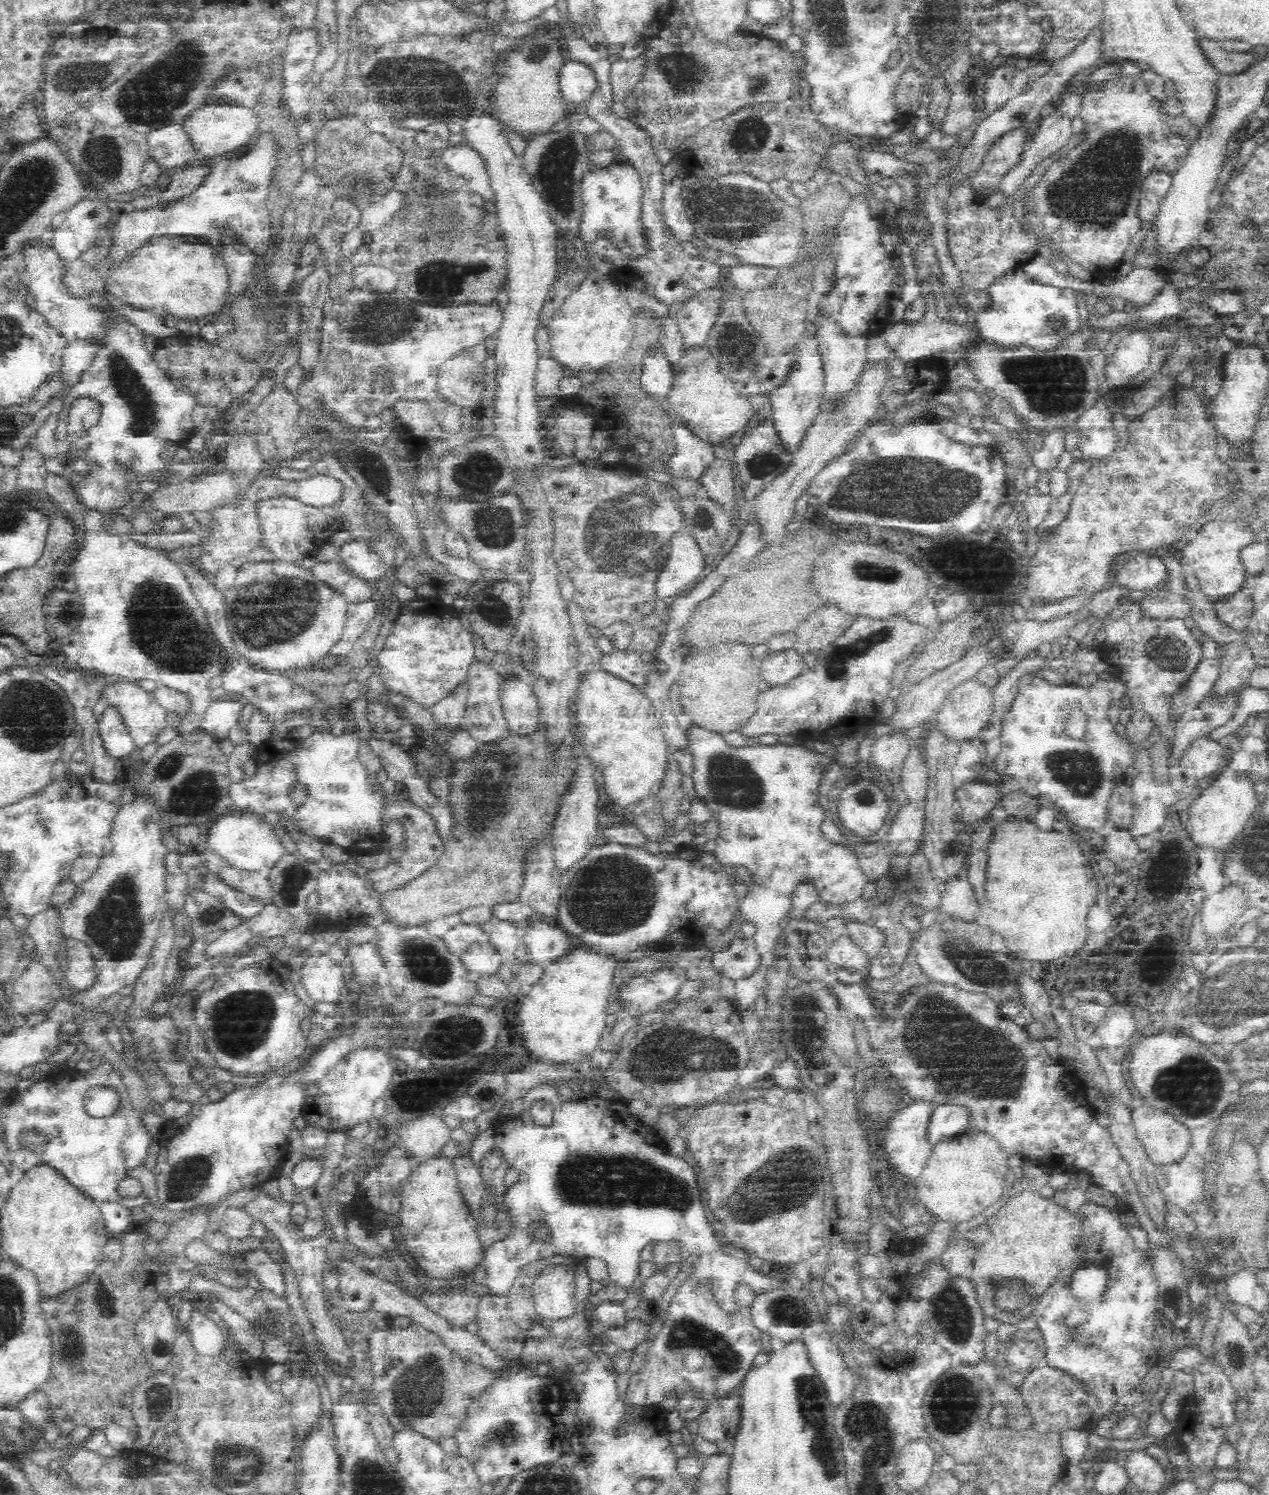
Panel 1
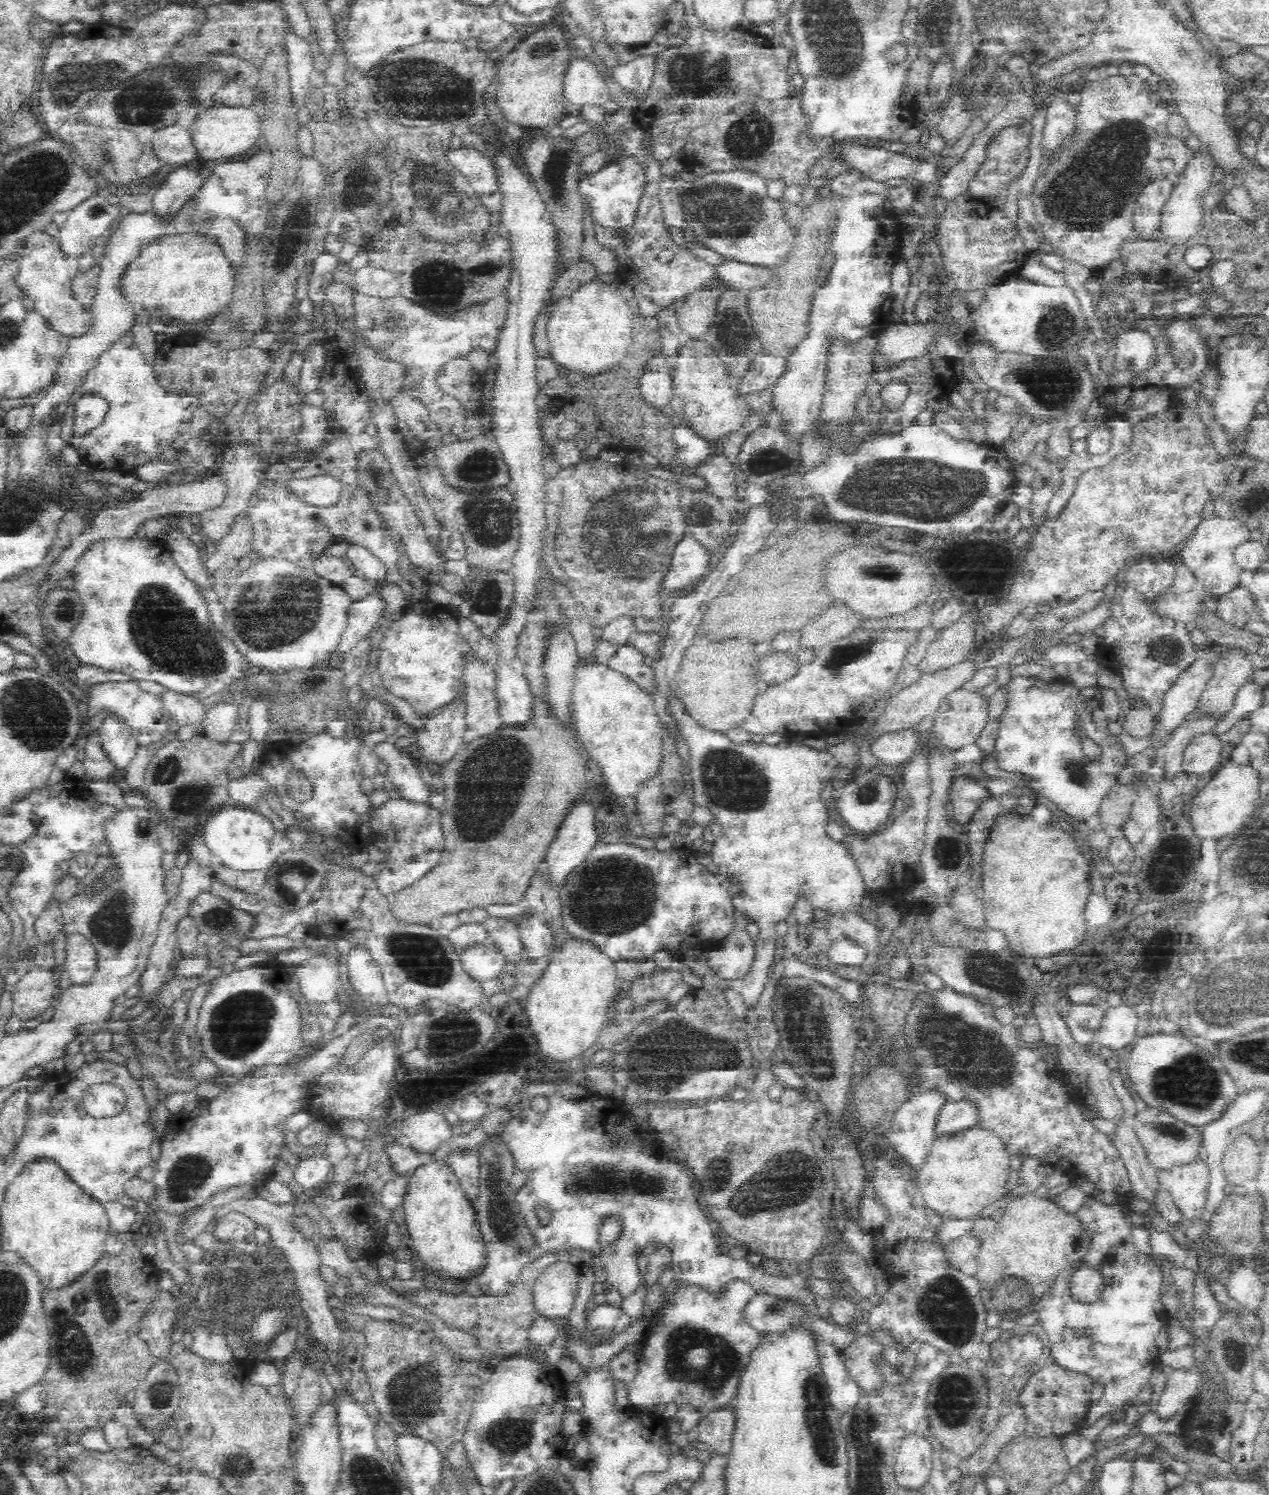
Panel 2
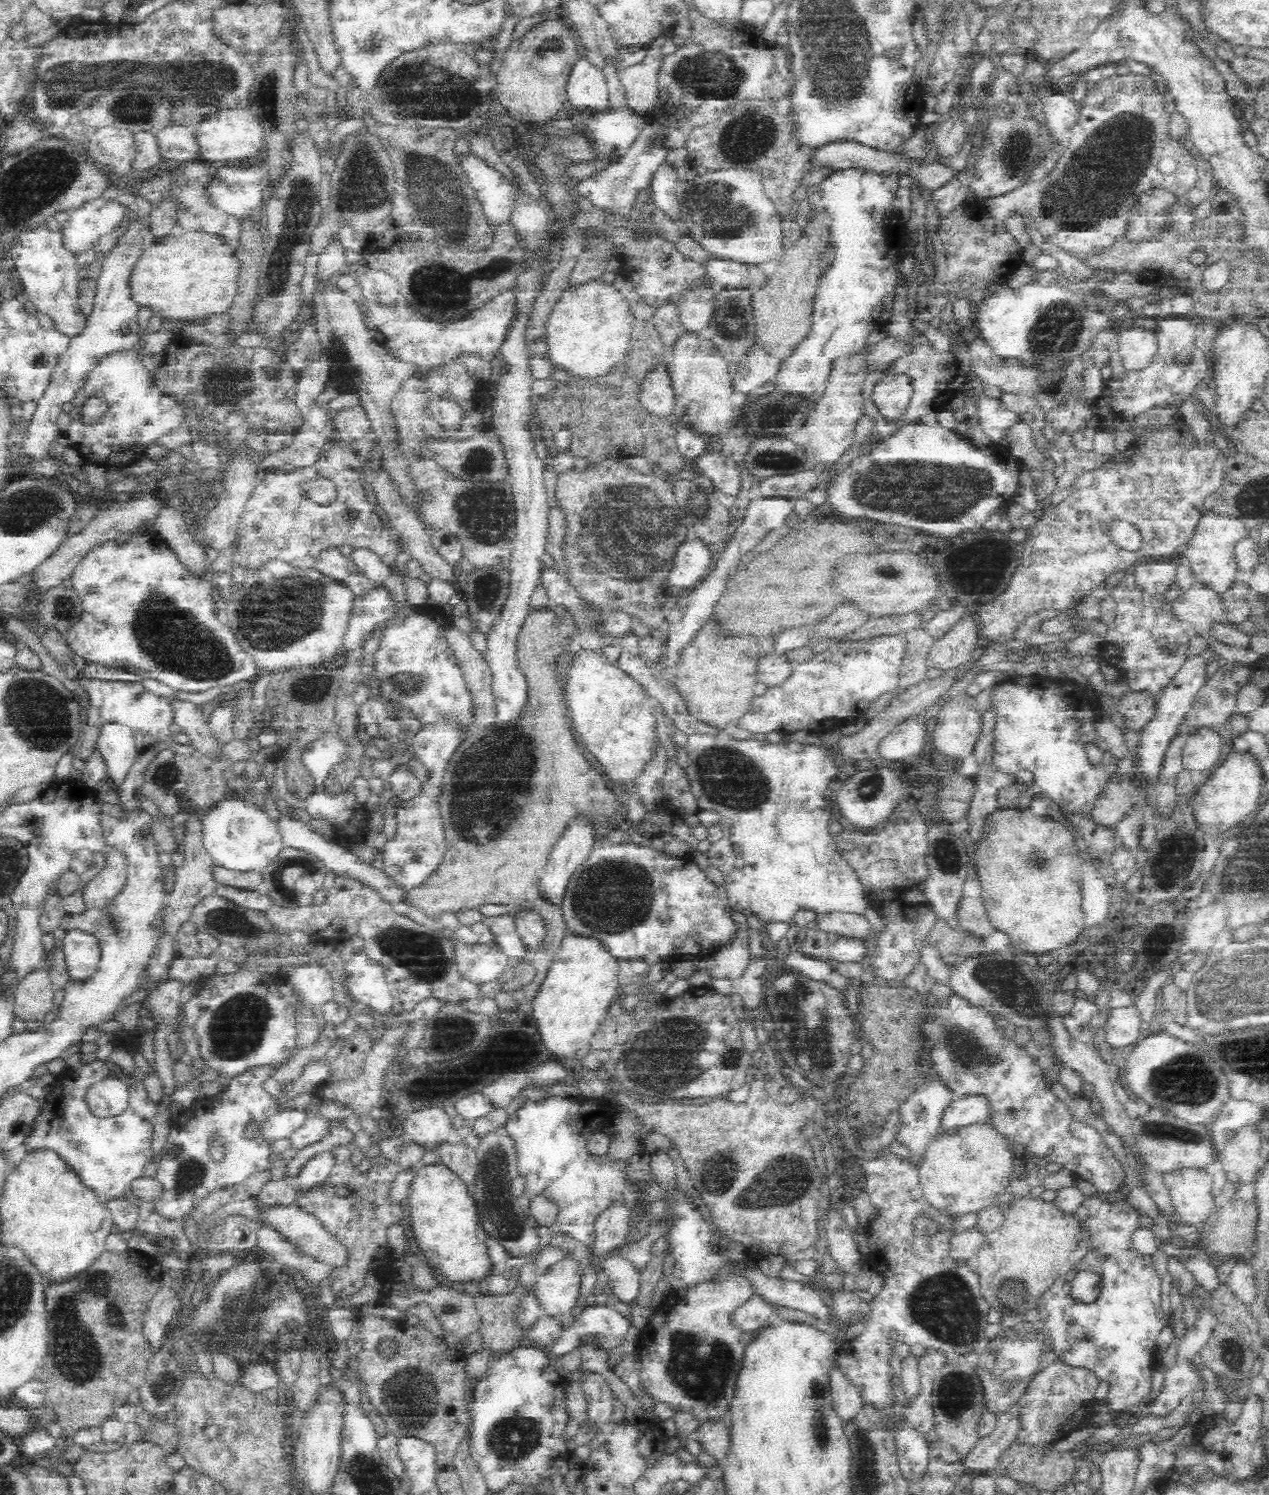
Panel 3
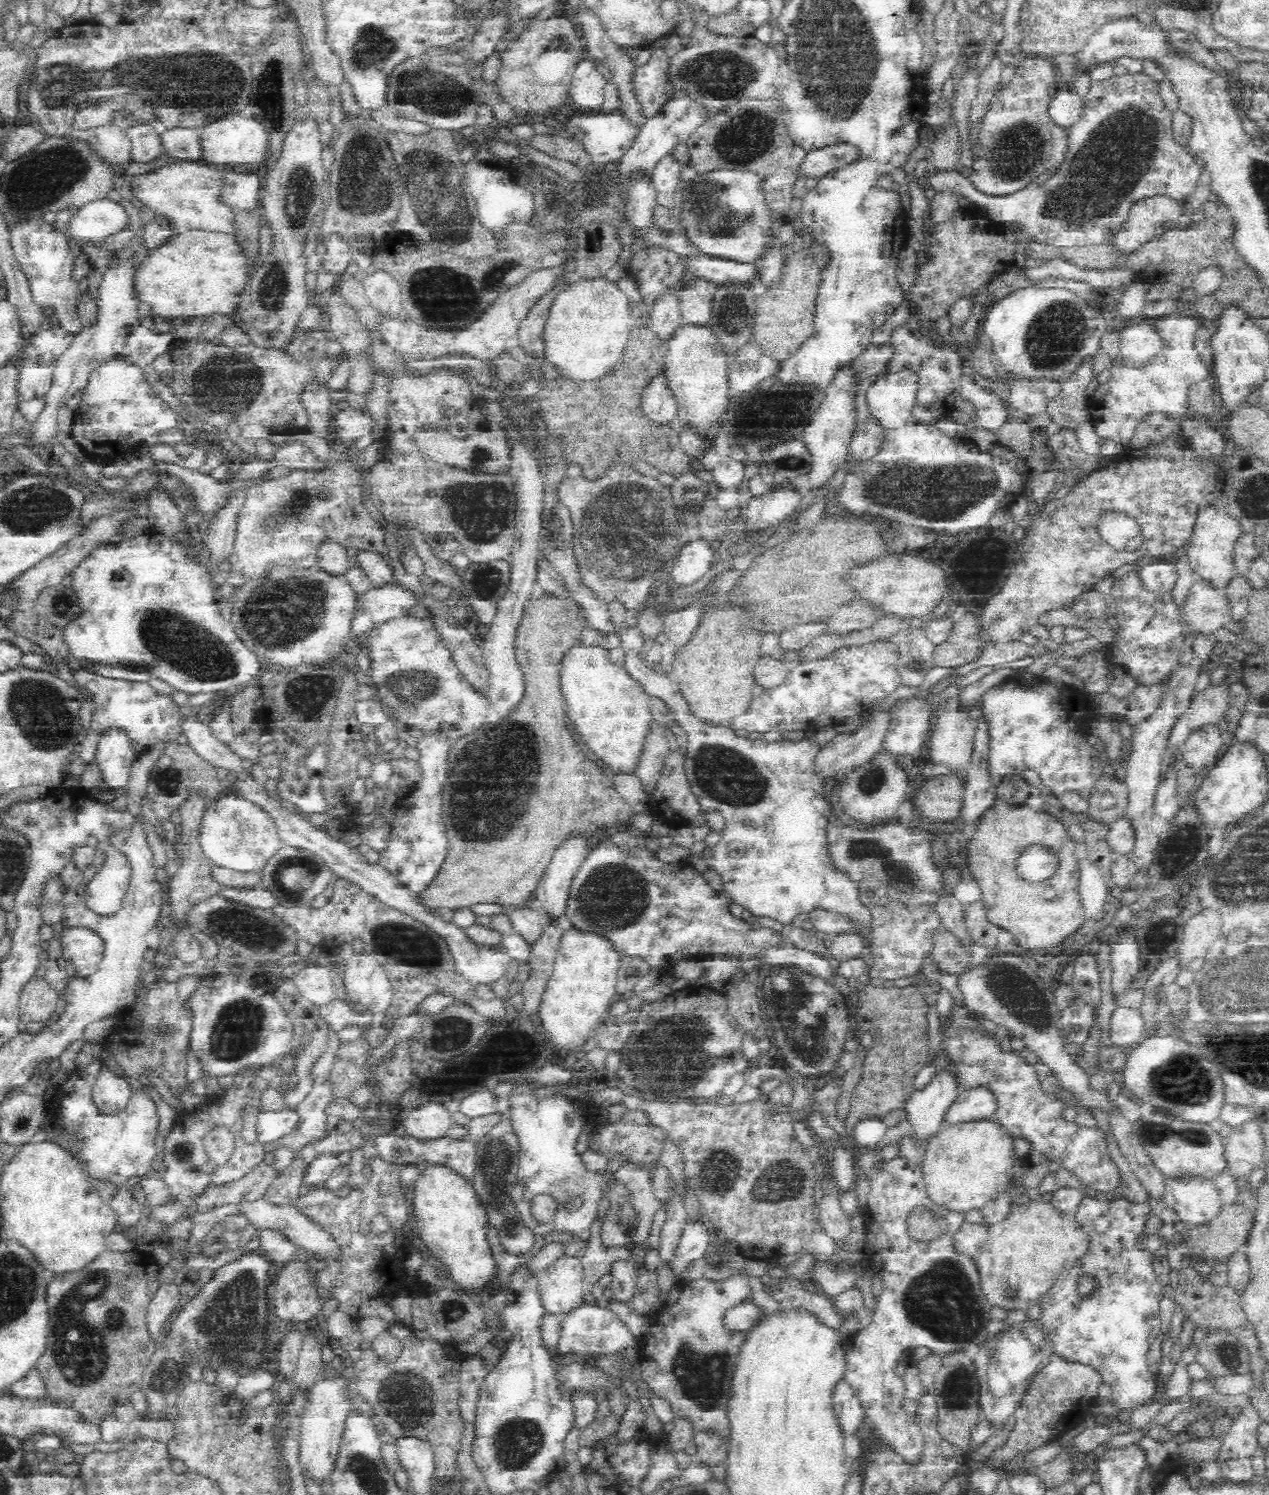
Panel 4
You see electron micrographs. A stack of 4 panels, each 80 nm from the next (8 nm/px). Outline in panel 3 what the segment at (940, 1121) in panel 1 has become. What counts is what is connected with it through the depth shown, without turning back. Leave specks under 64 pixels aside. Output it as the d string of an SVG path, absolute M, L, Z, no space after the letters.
M964 1096L952 1098L944 1110L939 1133L951 1132L976 1124L988 1122L987 1100L982 1096Z

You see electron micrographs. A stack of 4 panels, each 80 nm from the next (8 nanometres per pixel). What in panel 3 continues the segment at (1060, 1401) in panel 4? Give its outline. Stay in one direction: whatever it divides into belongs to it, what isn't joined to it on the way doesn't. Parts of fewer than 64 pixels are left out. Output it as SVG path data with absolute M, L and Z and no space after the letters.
M1057 1359L1043 1366L1033 1375L1025 1393L1018 1400L1021 1422L1016 1440L1041 1446L1080 1430L1093 1410L1092 1402L1099 1382L1087 1368L1069 1367Z

